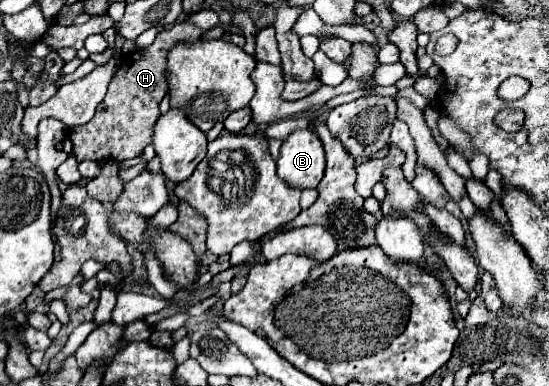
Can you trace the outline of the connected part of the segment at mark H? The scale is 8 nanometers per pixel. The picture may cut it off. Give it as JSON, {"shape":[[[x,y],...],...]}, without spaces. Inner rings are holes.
{"shape":[[[176,22],[172,28],[160,32],[156,40],[146,48],[146,54],[132,52],[126,56],[124,64],[116,70],[108,84],[106,98],[97,106],[94,118],[70,130],[70,140],[74,144],[72,152],[78,162],[82,160],[128,160],[142,154],[142,150],[152,142],[154,124],[160,116],[160,102],[166,94],[166,54],[178,42],[200,40],[202,30],[190,22]]]}

